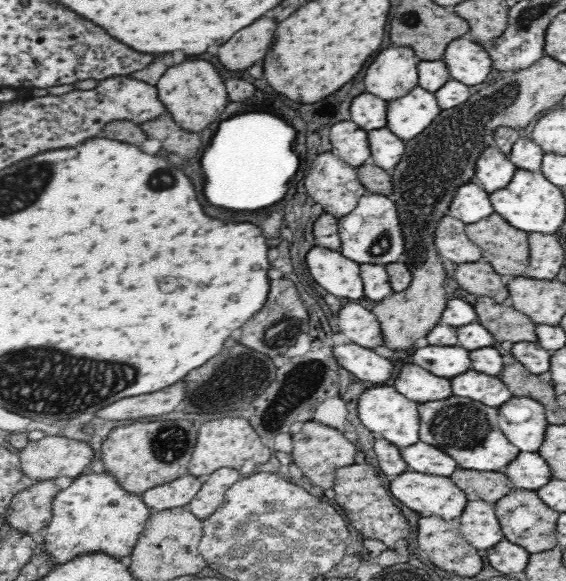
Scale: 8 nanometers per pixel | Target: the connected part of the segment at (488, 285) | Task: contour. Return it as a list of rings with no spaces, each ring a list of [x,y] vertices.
[[[460,263],[454,271],[454,279],[460,283],[460,288],[472,295],[488,295],[496,299],[496,303],[508,297],[502,277],[494,273],[490,263]]]

